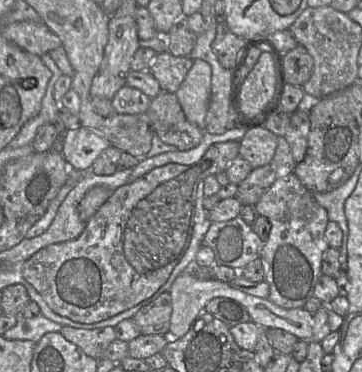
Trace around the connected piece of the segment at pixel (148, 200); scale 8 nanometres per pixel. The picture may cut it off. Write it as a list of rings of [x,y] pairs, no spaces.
[[[238,141],[216,143],[193,165],[169,163],[152,169],[132,183],[118,187],[85,223],[79,237],[48,245],[27,259],[22,267],[23,277],[54,313],[79,323],[99,322],[138,305],[167,282],[190,245],[195,224],[198,183],[209,175],[226,171],[239,156],[239,148]]]

